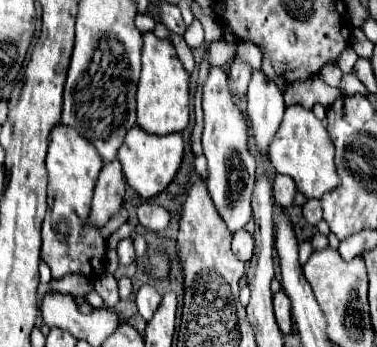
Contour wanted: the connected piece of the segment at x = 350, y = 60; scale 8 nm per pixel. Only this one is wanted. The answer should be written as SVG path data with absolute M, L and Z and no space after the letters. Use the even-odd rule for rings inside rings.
M349 48L349 50L345 50L345 52L337 58L337 66L341 68L341 72L343 72L343 74L347 74L347 72L351 72L351 70L353 70L353 66L355 66L357 58L359 58L359 56Z

